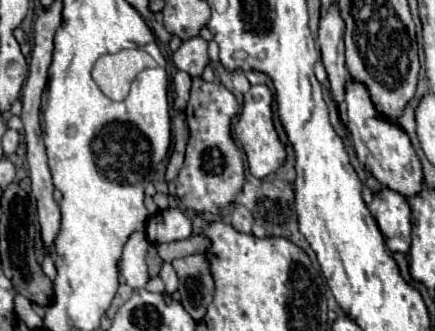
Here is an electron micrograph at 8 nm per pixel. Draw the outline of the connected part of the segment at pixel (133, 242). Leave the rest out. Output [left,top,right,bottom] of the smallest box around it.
[122,232,151,289]

